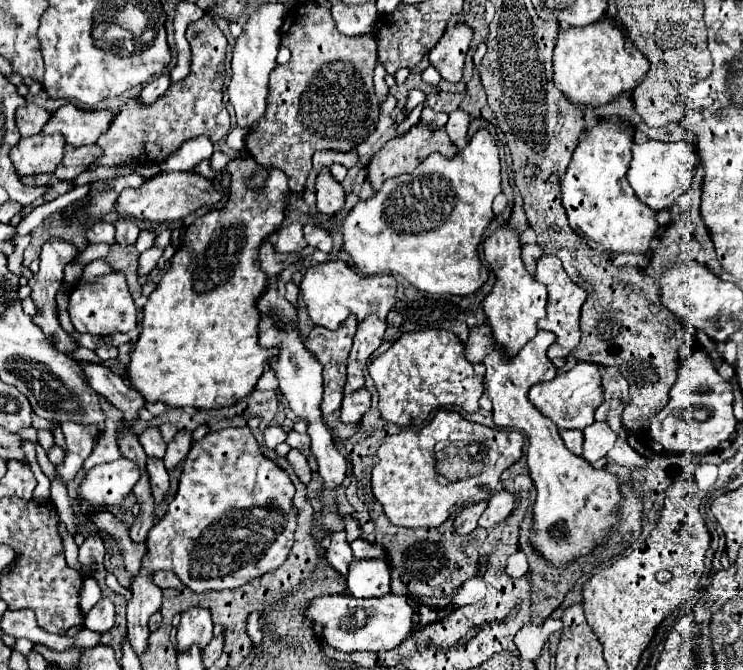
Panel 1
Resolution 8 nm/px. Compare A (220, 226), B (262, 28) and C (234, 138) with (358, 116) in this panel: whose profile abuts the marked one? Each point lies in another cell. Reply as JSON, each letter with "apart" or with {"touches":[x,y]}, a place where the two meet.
{"A":{"touches":[284,174]},"B":{"touches":[267,99]},"C":{"touches":[244,139]}}

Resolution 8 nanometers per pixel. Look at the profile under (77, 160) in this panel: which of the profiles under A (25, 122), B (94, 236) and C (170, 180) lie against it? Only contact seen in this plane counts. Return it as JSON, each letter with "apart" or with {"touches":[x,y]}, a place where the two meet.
{"A":"apart","B":"apart","C":"apart"}

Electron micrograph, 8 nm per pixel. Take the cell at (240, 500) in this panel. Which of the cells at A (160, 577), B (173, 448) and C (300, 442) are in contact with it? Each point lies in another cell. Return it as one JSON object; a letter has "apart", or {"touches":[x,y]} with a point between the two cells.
{"A":{"touches":[159,569]},"B":{"touches":[188,453]},"C":"apart"}

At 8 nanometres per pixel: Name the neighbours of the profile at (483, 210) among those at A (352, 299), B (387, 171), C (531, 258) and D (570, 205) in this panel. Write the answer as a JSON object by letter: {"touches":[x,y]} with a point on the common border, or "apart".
{"A":{"touches":[372,275]},"B":{"touches":[418,166]},"C":"apart","D":"apart"}

